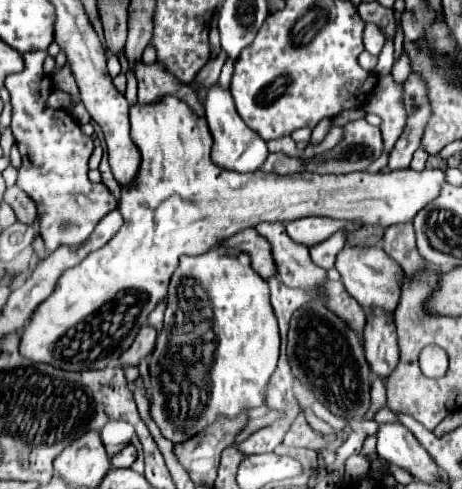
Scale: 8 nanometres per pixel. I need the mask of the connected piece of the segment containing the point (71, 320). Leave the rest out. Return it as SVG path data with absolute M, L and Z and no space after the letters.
M174 96L164 98L162 102L152 104L152 106L142 106L142 104L132 106L130 108L130 126L132 126L132 142L138 146L138 150L142 154L142 162L140 162L140 168L138 168L134 180L130 182L130 186L122 186L122 196L120 196L120 202L118 202L118 210L120 210L120 214L124 218L124 226L118 230L118 234L104 248L88 254L78 266L66 270L66 274L62 274L62 278L58 280L58 284L56 284L54 292L50 294L50 298L46 298L38 306L38 310L32 316L32 320L22 330L20 354L24 358L28 358L28 360L52 364L52 366L62 368L62 370L90 370L90 368L116 366L118 358L122 356L122 352L126 352L128 346L134 342L140 326L146 324L150 312L158 306L158 302L164 300L168 282L170 282L174 270L178 268L180 256L184 256L184 254L204 254L206 250L218 246L222 238L228 238L228 236L232 236L232 234L236 234L236 232L240 232L244 228L252 228L258 222L290 222L290 220L296 220L296 218L304 218L304 216L326 216L326 218L334 218L334 220L360 220L362 224L382 224L384 228L388 228L392 224L400 224L400 222L410 222L418 214L418 210L422 210L424 206L428 206L430 202L434 202L434 198L438 198L440 188L446 182L446 172L438 170L438 168L434 168L434 170L432 168L424 168L422 172L414 172L412 168L406 168L406 170L392 170L392 172L384 172L384 174L382 172L376 172L376 174L352 172L352 174L340 174L340 176L334 176L334 174L322 176L322 174L312 174L312 172L294 172L294 174L286 174L286 176L266 174L266 172L240 174L240 172L224 170L218 164L214 164L212 158L210 158L212 136L210 136L206 120L194 116L194 112L186 106L186 102L182 102L182 100L174 98Z

